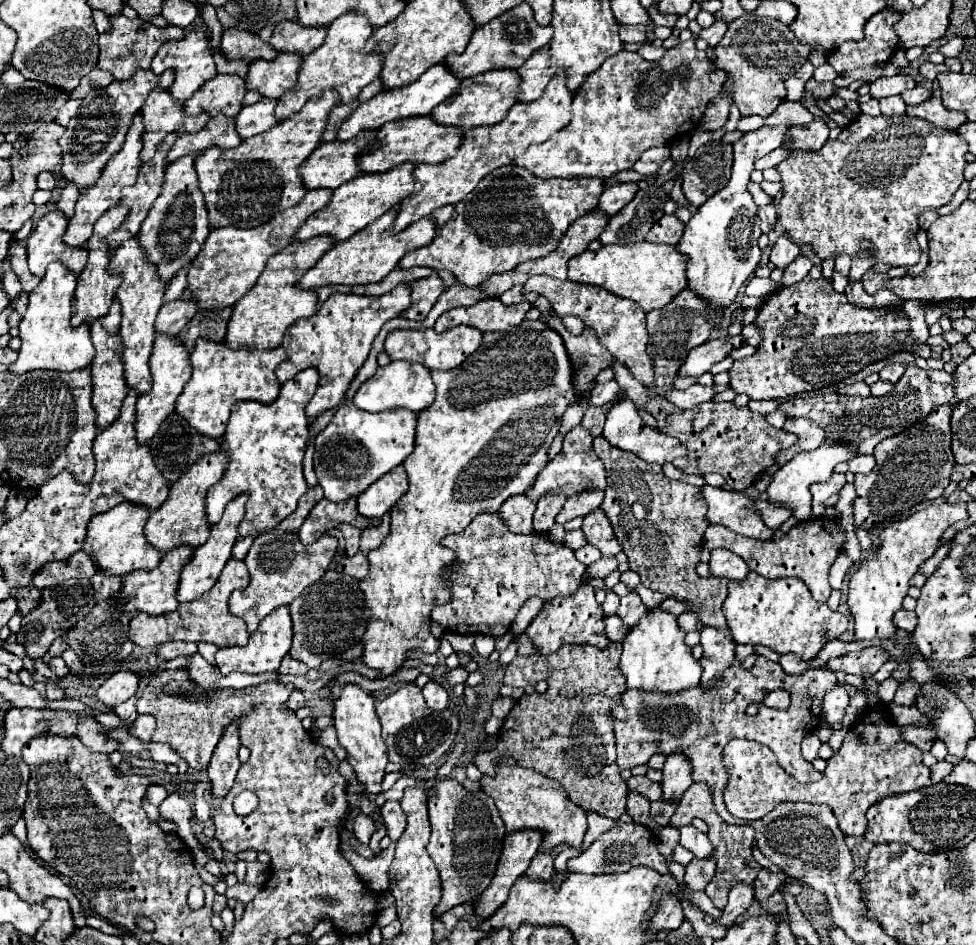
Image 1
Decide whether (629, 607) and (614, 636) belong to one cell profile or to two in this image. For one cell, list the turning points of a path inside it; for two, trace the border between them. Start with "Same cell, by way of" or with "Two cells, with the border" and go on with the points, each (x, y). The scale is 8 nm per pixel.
Two cells, with the border (617, 614), (618, 617), (622, 618), (623, 623), (625, 623), (625, 628), (628, 628), (629, 630)

